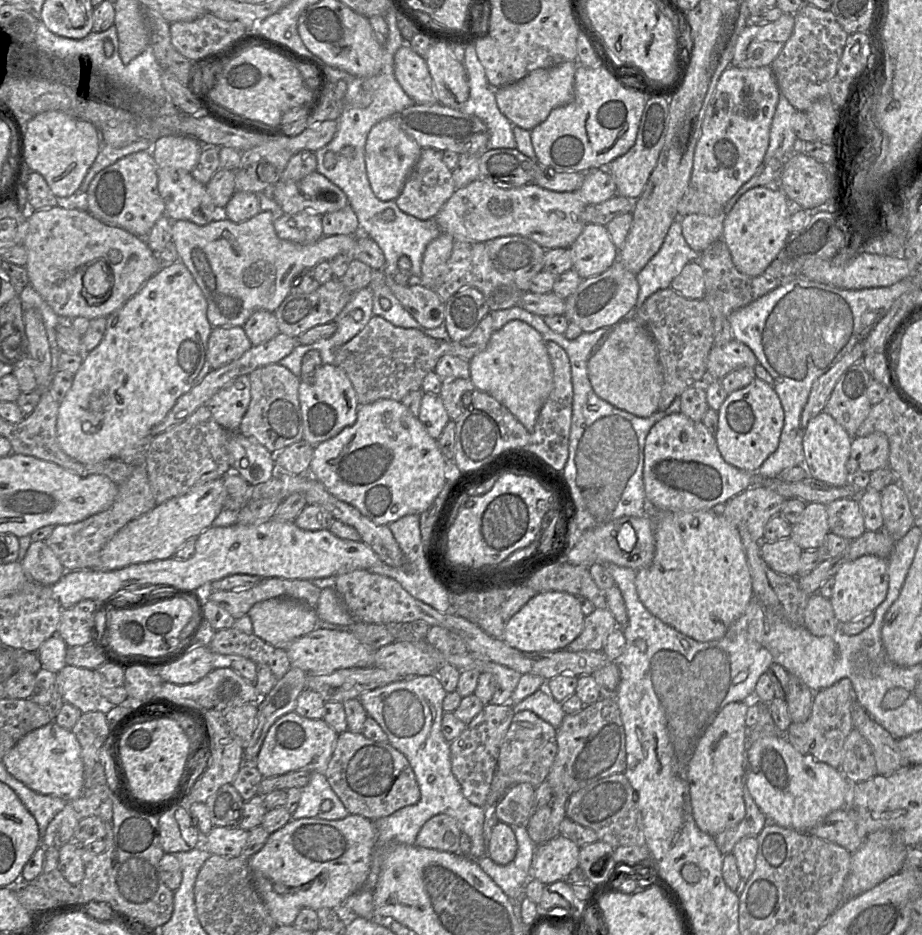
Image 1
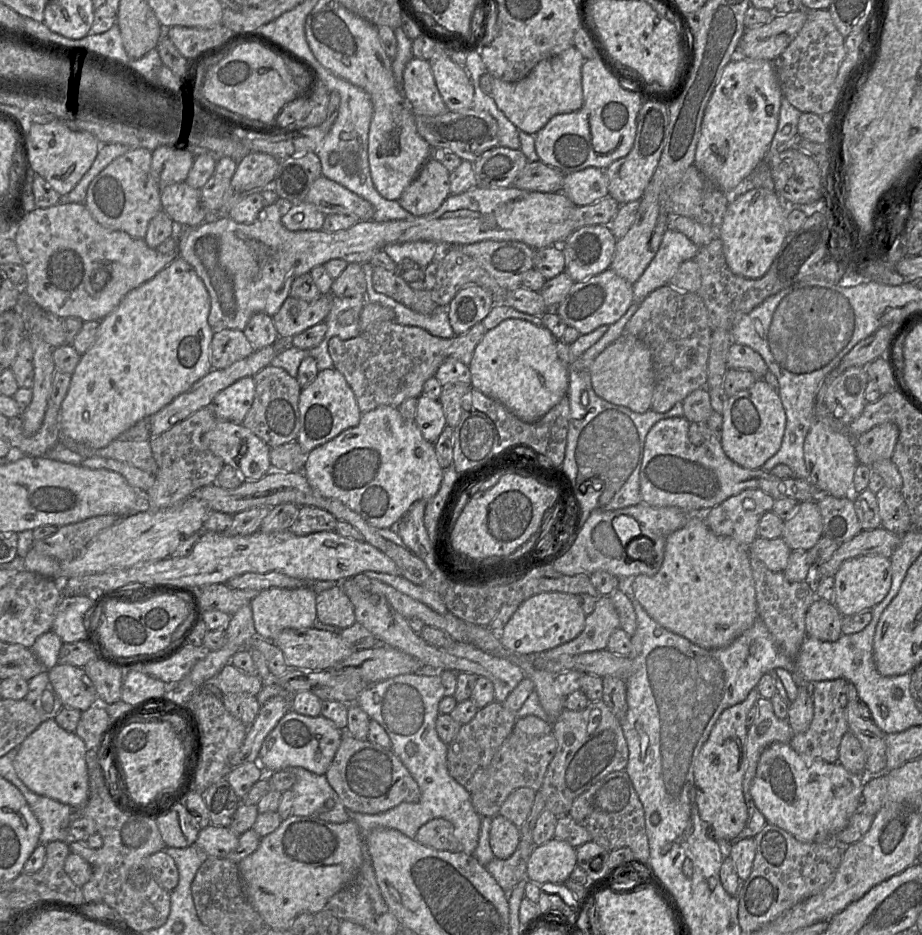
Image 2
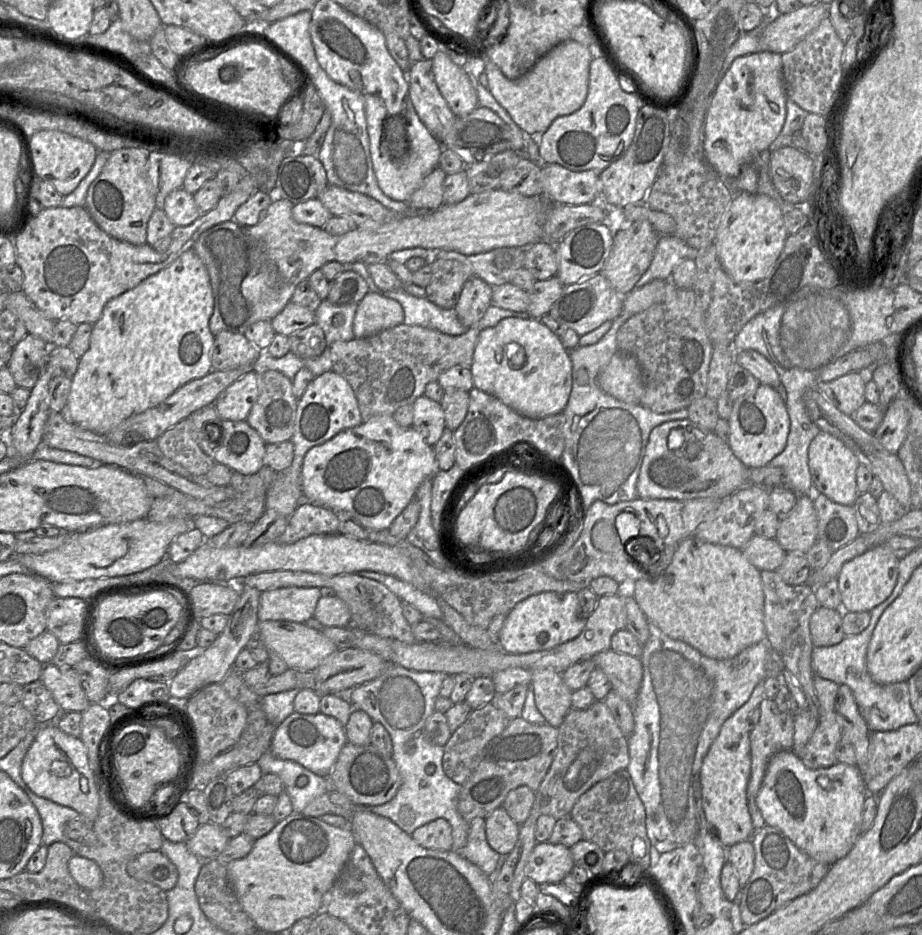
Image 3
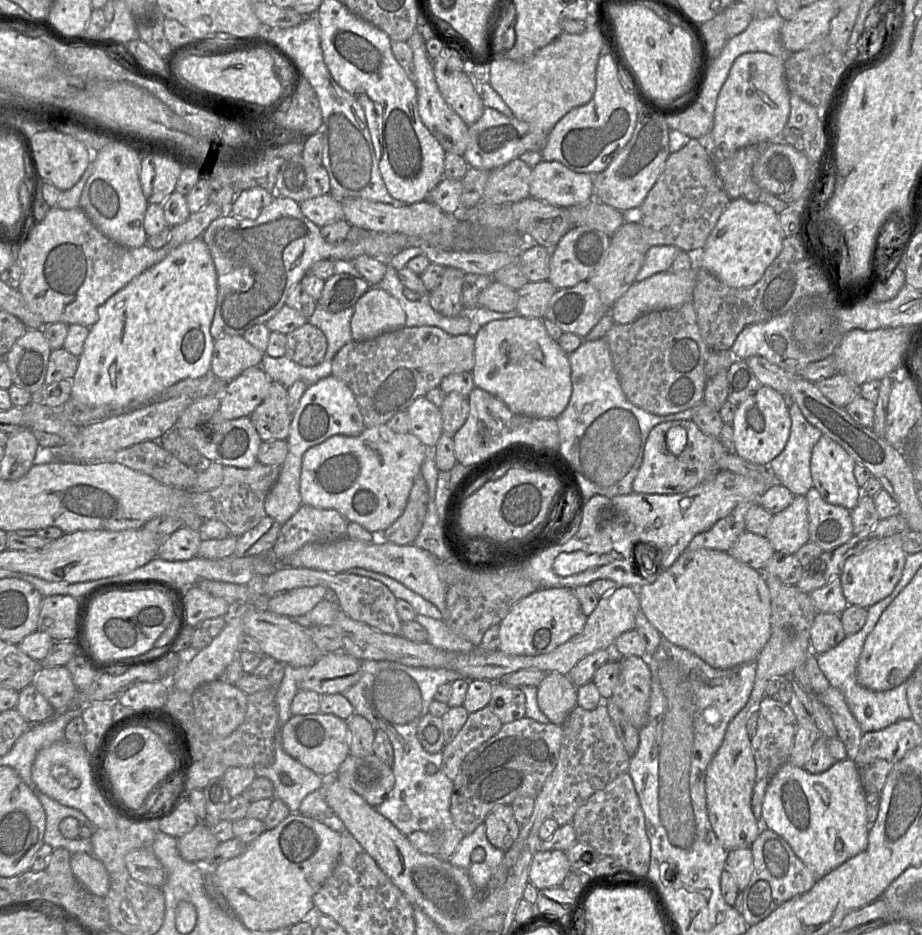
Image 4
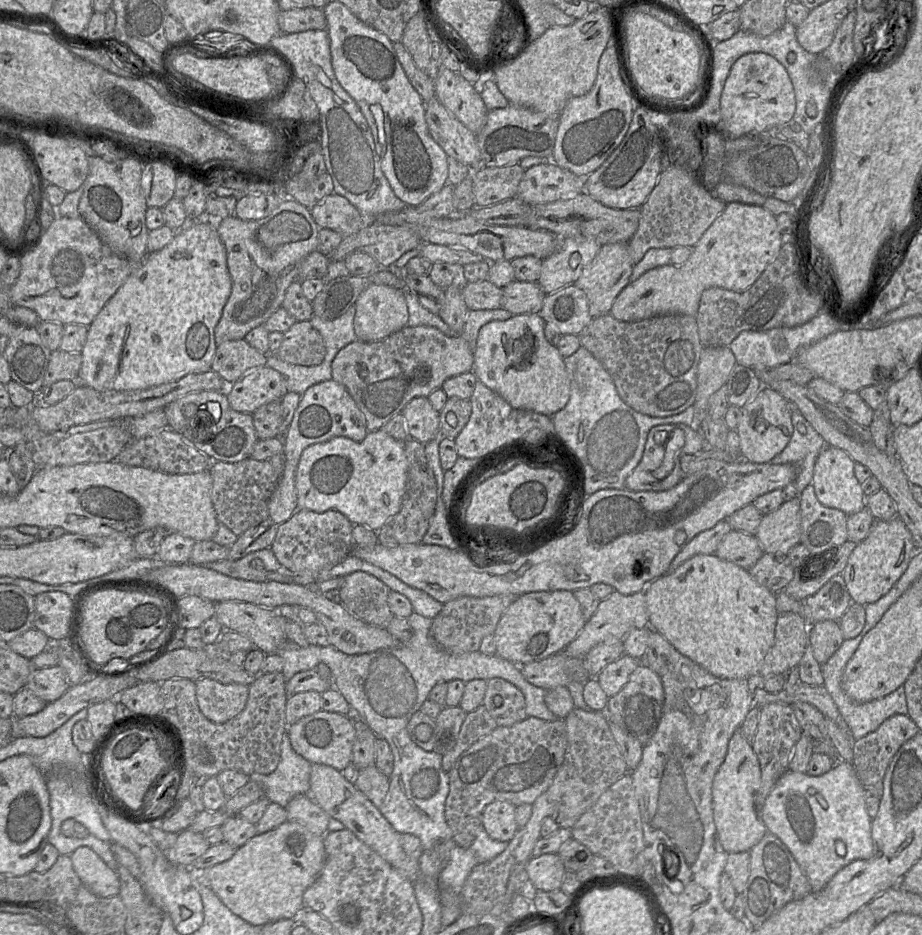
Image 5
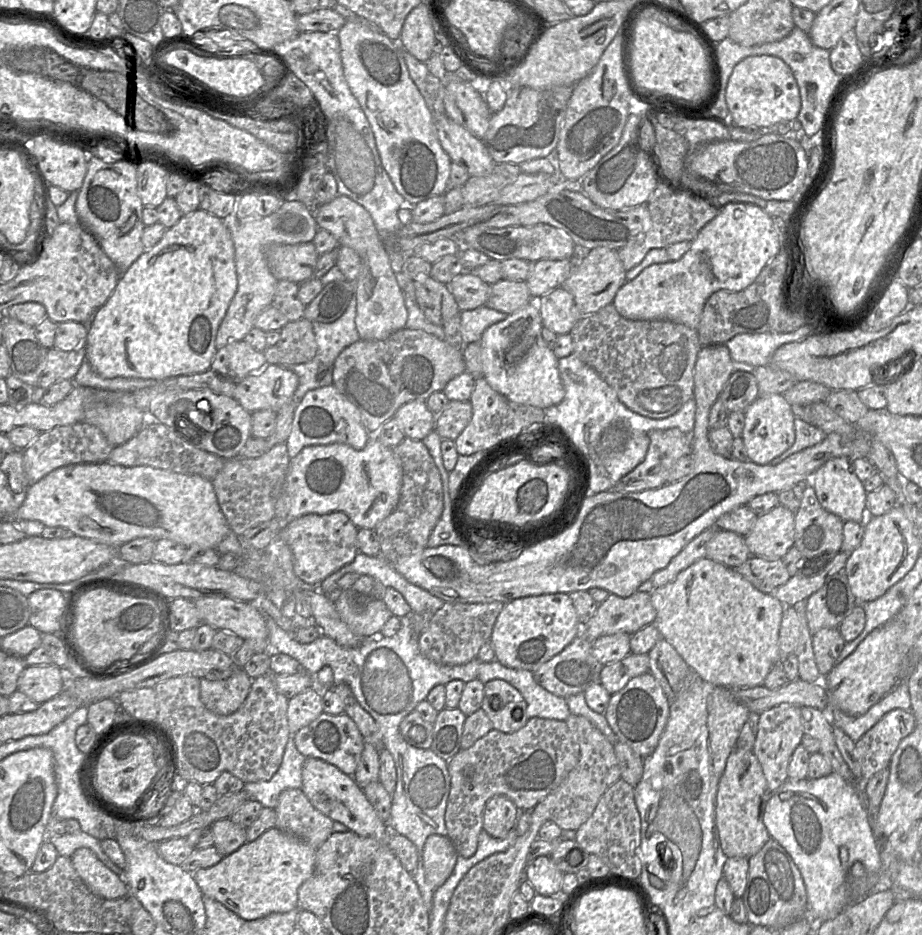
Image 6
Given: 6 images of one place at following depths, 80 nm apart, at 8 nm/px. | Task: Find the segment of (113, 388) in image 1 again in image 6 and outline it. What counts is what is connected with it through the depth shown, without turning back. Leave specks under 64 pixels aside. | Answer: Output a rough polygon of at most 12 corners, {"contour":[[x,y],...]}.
{"contour":[[183,215],[88,326],[102,378],[205,372],[237,291],[227,221]]}

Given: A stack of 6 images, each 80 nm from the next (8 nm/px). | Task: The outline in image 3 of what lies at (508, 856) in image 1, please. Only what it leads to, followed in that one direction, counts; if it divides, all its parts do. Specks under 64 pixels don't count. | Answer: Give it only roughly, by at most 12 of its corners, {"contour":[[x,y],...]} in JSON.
{"contour":[[501,806],[485,818],[490,847],[507,856],[519,827]]}

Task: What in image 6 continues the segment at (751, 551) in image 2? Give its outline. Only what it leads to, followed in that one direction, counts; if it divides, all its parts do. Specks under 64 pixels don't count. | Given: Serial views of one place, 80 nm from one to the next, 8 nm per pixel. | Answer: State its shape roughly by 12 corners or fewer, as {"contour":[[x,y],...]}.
{"contour":[[718,529],[706,557],[735,568],[751,556],[744,536]]}

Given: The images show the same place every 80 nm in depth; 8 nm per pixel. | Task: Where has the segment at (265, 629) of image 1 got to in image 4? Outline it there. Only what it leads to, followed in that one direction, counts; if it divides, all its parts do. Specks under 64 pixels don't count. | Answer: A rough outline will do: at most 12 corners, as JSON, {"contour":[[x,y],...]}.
{"contour":[[324,586],[299,587],[266,601],[266,609],[290,618],[324,599]]}

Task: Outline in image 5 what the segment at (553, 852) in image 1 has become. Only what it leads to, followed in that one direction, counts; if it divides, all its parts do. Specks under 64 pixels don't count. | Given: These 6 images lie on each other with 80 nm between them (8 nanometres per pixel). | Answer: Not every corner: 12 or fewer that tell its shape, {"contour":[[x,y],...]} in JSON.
{"contour":[[557,853],[531,857],[526,872],[537,891],[561,888]]}

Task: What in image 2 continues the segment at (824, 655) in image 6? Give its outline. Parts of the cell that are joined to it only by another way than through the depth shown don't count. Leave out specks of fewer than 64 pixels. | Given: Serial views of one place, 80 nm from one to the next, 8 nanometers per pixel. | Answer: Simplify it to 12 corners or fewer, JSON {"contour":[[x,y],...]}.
{"contour":[[817,597],[806,613],[808,636],[836,642],[842,615]]}

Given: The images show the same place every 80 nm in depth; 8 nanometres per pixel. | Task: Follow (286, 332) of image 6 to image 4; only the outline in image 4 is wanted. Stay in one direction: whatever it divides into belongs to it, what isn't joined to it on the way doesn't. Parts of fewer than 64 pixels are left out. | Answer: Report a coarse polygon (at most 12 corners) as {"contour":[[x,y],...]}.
{"contour":[[309,322],[286,334],[285,356],[319,364],[324,333]]}

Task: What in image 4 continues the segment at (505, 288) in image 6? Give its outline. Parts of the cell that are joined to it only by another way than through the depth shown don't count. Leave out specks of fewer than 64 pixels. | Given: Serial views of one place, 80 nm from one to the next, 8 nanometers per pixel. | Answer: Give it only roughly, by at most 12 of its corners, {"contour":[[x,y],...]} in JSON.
{"contour":[[548,280],[517,290],[516,311],[544,319],[557,290]]}

